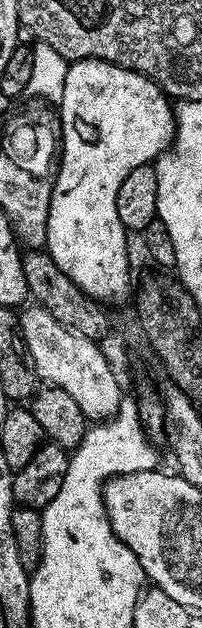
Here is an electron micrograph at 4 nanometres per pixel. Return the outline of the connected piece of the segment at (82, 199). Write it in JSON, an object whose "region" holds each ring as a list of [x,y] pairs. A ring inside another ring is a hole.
{"region":[[[73,61],[67,66],[62,99],[58,103],[58,164],[52,182],[50,215],[46,223],[46,251],[54,259],[54,263],[58,263],[58,267],[62,267],[62,271],[66,271],[66,275],[70,275],[70,279],[74,279],[74,283],[78,283],[78,287],[82,287],[82,291],[86,291],[86,295],[90,295],[95,301],[99,301],[105,306],[113,307],[112,305],[126,300],[127,297],[129,300],[134,289],[134,277],[132,281],[132,273],[128,270],[128,237],[130,237],[130,233],[124,228],[122,219],[118,219],[118,187],[122,187],[122,179],[126,179],[126,175],[134,167],[153,164],[160,154],[171,146],[172,138],[175,136],[176,114],[173,102],[168,94],[162,92],[146,75],[123,69],[114,63],[105,61]]]}

